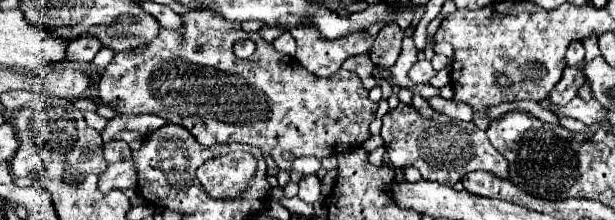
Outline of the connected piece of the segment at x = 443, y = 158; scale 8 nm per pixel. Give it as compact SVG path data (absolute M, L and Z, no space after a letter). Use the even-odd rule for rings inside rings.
M400 104L396 110L382 118L380 136L386 142L390 164L394 168L414 166L420 170L424 180L454 186L466 172L474 170L486 170L500 178L508 178L506 158L490 144L486 132L478 130L472 122L462 122L444 114L426 120L414 108Z

